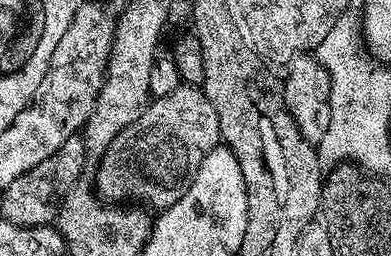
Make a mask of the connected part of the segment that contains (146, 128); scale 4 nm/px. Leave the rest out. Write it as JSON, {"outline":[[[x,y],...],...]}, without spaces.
{"outline":[[[182,83],[170,95],[155,98],[149,103],[146,111],[142,111],[142,115],[138,115],[134,123],[121,129],[111,145],[103,150],[99,158],[100,166],[96,169],[95,192],[108,203],[120,203],[123,202],[120,201],[123,197],[129,197],[132,200],[129,202],[139,203],[149,210],[169,209],[171,205],[178,203],[178,199],[182,199],[182,195],[190,187],[192,177],[198,171],[198,167],[202,167],[202,159],[206,159],[209,151],[219,144],[221,139],[218,115],[210,99],[206,99],[203,88]]]}

